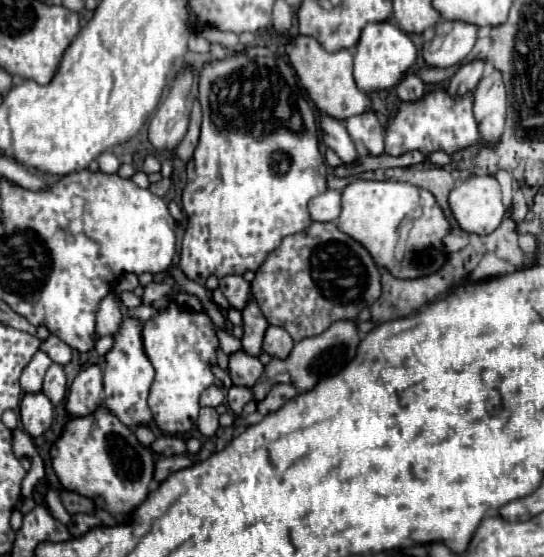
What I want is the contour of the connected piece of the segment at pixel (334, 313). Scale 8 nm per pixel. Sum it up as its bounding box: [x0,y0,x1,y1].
[253,223,381,341]

